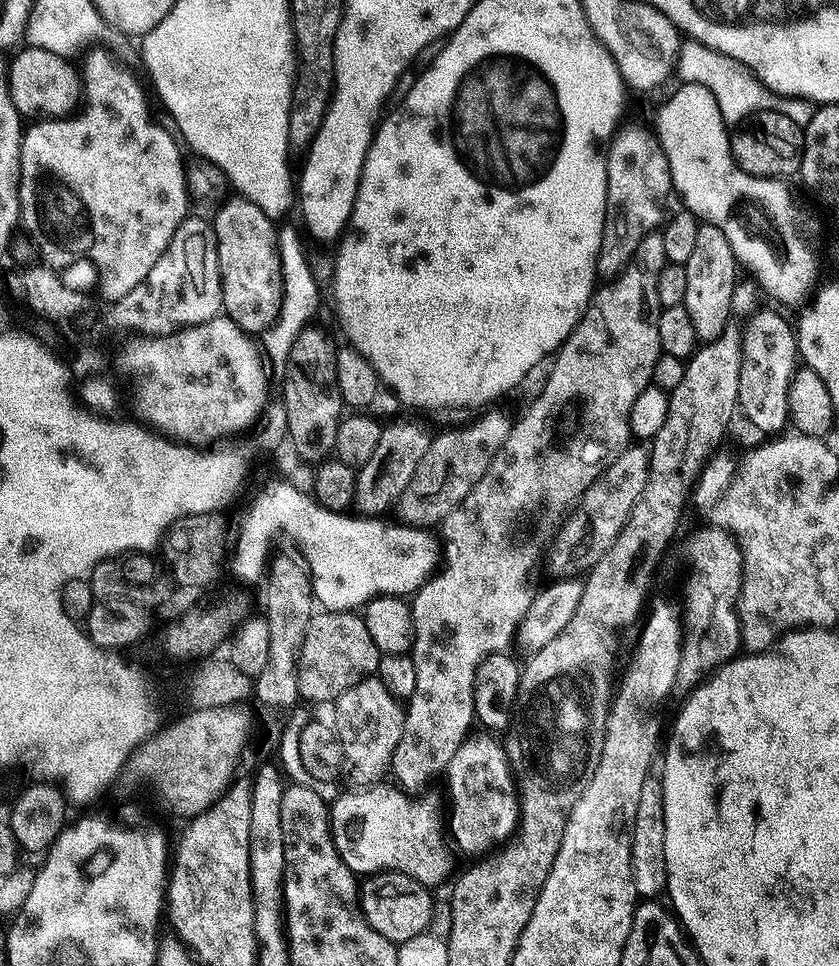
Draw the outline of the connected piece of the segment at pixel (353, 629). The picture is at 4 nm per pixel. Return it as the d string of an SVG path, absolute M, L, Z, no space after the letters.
M317 611L310 618L296 658L296 682L299 699L334 702L350 686L377 675L381 653L366 630L363 615L351 612Z

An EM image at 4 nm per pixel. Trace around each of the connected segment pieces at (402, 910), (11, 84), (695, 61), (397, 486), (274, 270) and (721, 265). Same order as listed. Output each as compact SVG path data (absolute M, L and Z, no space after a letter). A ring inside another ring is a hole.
M377 872L369 875L359 889L360 910L382 938L394 945L402 945L410 938L428 931L430 910L434 903L429 885L420 884L401 872Z
M23 48L7 69L8 92L17 112L24 118L63 119L73 115L84 96L79 69L75 69L67 57L45 48Z
M691 38L685 39L680 45L680 53L676 59L675 75L686 84L697 84L706 86L710 94L714 94L714 102L718 102L718 110L722 110L722 118L725 124L735 126L747 116L752 116L755 112L777 112L779 108L784 108L782 114L786 114L795 124L806 125L810 122L808 116L814 118L816 112L808 112L808 106L812 101L803 99L798 104L780 104L780 99L772 100L775 92L768 96L771 89L764 92L767 85L756 76L752 69L744 72L747 68L742 61L732 62L734 57L727 56L725 52L720 52L716 48L703 44ZM772 104L772 107L768 107Z
M416 424L381 427L378 450L374 450L370 462L366 462L366 466L356 472L356 489L352 503L361 517L383 517L383 512L399 501L402 490L406 490L406 486L410 486L410 478L414 478L414 470L418 470L418 462L422 462L422 454L426 454L429 439L429 433L424 433Z
M243 198L228 200L219 205L210 220L216 235L222 312L243 332L263 334L279 318L283 302L283 276L277 244L277 225L254 202Z
M701 223L698 243L683 266L686 270L686 298L683 305L694 321L696 339L700 342L717 340L729 327L728 315L734 312L734 293L738 283L738 261L729 233L713 224Z

